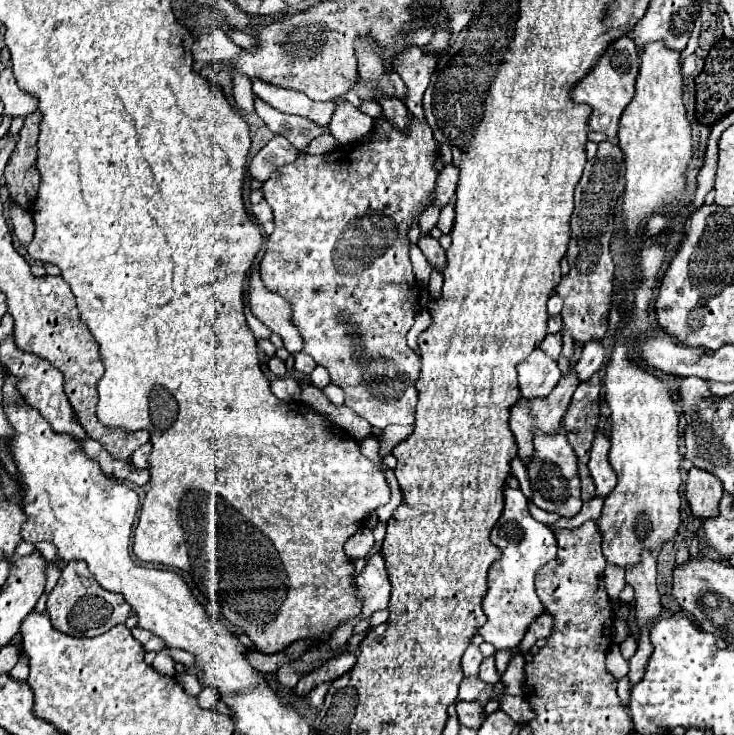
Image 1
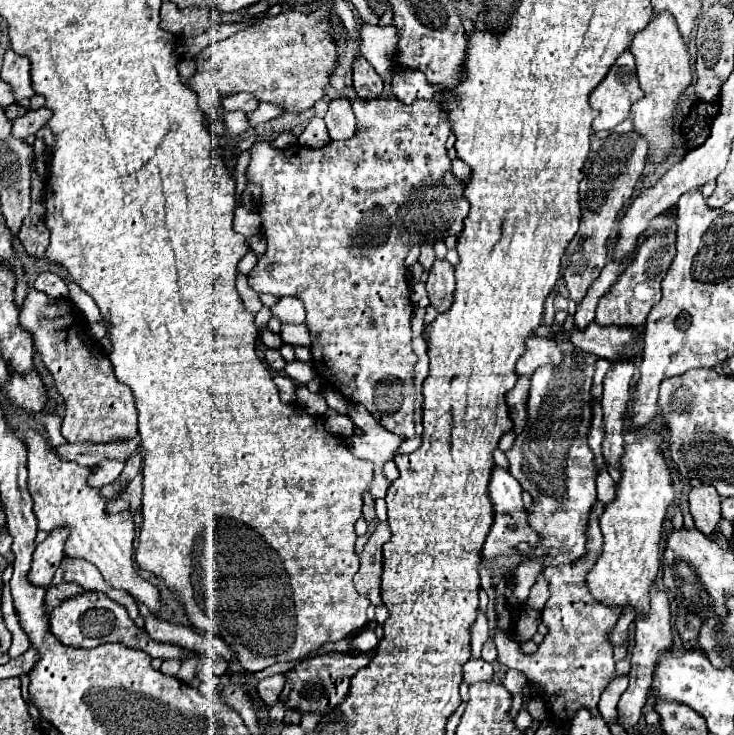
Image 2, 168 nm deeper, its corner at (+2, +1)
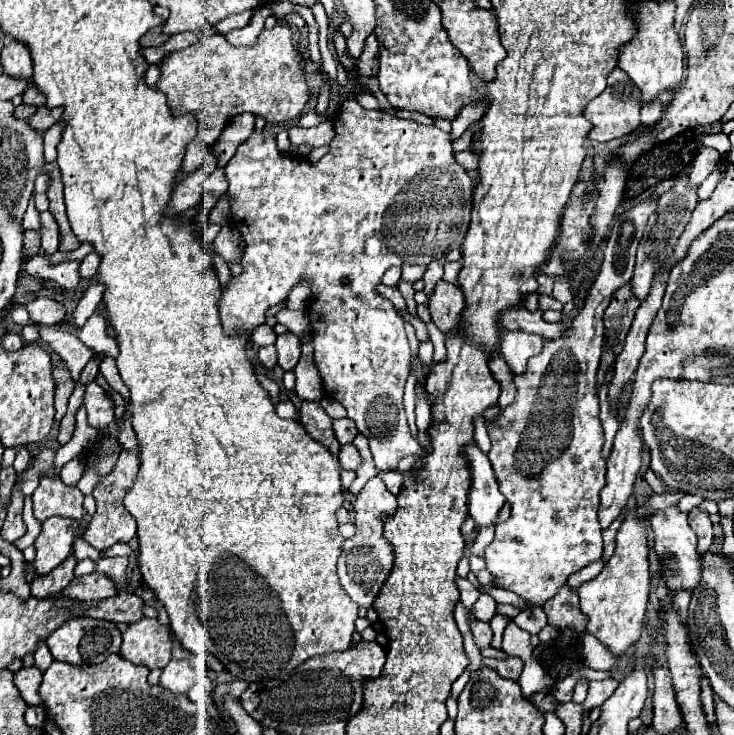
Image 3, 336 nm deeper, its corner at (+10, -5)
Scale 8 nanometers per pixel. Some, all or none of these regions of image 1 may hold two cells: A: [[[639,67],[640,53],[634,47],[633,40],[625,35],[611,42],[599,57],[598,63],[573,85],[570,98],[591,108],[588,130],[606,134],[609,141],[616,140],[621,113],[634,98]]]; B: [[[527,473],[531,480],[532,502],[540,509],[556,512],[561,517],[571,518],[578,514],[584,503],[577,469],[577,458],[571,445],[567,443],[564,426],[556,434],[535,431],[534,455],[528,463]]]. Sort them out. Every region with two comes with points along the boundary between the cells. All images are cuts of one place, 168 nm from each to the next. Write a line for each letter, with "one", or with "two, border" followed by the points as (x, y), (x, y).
A: one
B: one

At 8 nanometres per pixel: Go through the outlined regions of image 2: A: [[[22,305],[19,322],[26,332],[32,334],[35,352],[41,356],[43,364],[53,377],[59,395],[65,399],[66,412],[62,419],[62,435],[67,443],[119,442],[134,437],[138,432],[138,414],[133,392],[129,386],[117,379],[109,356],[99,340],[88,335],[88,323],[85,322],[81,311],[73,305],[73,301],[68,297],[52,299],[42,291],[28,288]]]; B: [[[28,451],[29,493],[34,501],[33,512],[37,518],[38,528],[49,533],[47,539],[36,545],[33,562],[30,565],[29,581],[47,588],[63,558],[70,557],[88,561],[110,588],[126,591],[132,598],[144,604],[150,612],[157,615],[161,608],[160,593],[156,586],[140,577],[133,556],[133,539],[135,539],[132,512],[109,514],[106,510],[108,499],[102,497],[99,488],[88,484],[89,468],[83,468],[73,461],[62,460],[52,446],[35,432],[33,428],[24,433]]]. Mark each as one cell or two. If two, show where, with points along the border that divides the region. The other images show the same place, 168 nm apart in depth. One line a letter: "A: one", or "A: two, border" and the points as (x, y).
A: one
B: two, border (49, 533), (56, 527), (66, 527), (69, 530), (68, 537), (63, 545), (65, 556)

